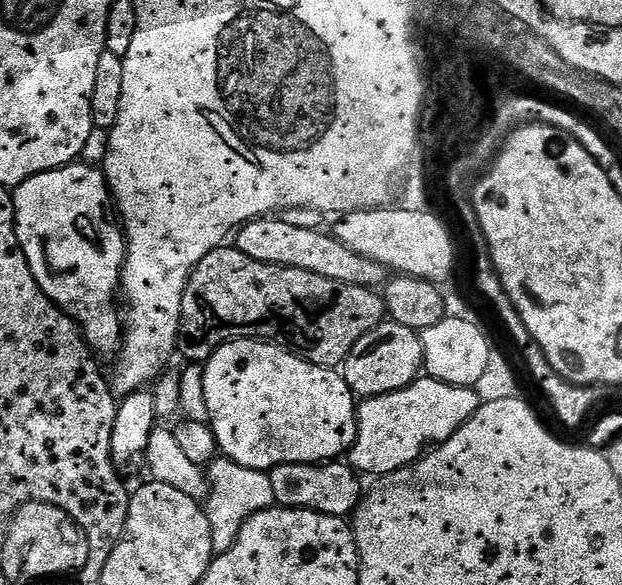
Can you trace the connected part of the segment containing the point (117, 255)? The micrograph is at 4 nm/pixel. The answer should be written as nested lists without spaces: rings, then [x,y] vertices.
[[[73,162],[65,168],[34,174],[15,188],[12,197],[18,242],[40,289],[80,325],[93,353],[119,353],[122,348],[122,316],[116,313],[115,300],[118,300],[121,291],[120,275],[124,269],[124,255],[128,253],[128,246],[121,221],[114,211],[112,192],[108,189],[103,167]]]

